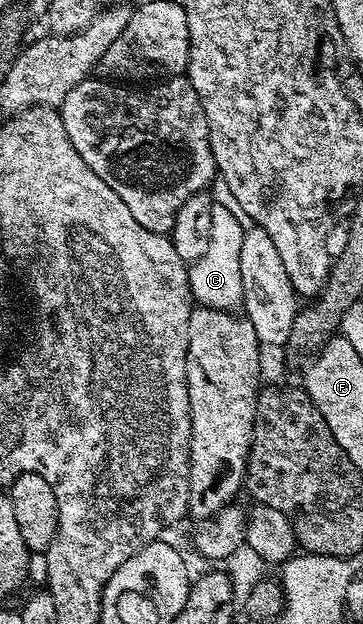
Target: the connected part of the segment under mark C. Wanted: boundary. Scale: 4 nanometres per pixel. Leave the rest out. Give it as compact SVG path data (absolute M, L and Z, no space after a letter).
M219 200L213 201L213 236L209 236L209 248L201 260L190 263L187 275L191 297L198 305L235 312L243 305L241 240L245 226L239 223L240 215L230 205L227 206L222 206Z

